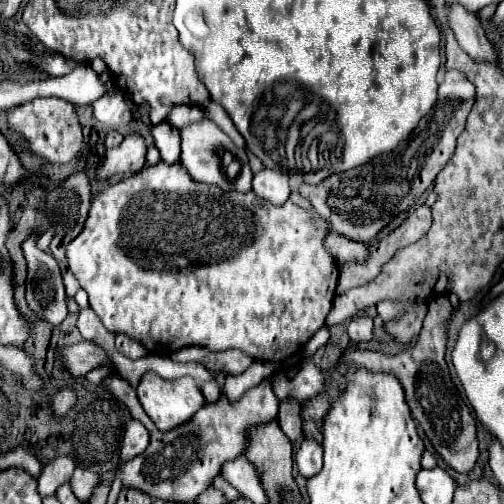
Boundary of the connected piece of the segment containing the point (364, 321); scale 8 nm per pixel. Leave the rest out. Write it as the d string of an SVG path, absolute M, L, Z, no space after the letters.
M355 316L347 326L349 338L353 344L369 342L373 338L373 320L369 316Z

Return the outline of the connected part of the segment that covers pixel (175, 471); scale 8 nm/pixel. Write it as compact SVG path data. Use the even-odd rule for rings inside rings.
M109 374L107 378L103 378L101 388L117 396L125 406L129 406L131 416L141 420L151 434L151 444L147 446L147 450L135 456L133 460L119 464L115 470L115 476L123 482L123 488L141 490L149 494L151 498L163 500L163 502L195 502L195 498L201 492L205 492L211 480L219 474L221 464L231 458L237 458L243 452L245 430L253 424L275 420L279 410L279 398L273 392L273 384L265 378L257 386L249 388L241 396L241 400L231 404L227 402L225 396L221 396L219 402L203 406L183 426L177 426L169 432L161 432L151 422L151 418L143 412L139 398L135 394L135 388L127 380L123 380L117 374Z

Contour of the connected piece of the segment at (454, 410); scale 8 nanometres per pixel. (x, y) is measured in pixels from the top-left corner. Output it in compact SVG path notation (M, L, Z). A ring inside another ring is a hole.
M441 294L435 300L431 300L429 312L425 316L423 330L421 330L417 342L395 356L385 356L381 352L371 352L371 350L355 350L351 346L345 348L343 356L339 358L339 364L327 376L325 390L317 398L311 398L303 404L303 414L301 414L303 434L322 443L323 420L331 410L331 402L341 398L341 394L347 386L345 376L347 376L349 368L365 368L369 372L385 372L385 374L393 374L401 382L413 418L419 422L419 426L423 428L423 432L431 440L433 448L439 452L439 456L453 470L465 472L465 474L471 472L473 466L477 464L477 458L479 458L479 440L477 440L475 418L471 416L469 406L463 402L455 384L451 382L449 368L445 364L445 344L447 344L445 332L447 332L449 314L451 314L451 302L449 302L447 294Z

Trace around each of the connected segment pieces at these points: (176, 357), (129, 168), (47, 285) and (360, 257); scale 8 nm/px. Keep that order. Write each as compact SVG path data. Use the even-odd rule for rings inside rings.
M187 346L171 354L173 362L201 362L207 370L225 370L227 374L241 374L251 364L253 358L241 350L227 350L227 352L213 352L203 346Z
M129 134L117 146L107 150L101 168L97 170L97 178L105 180L115 174L137 174L145 168L145 154L147 146L141 134Z
M35 238L23 244L27 258L27 302L53 326L61 324L67 316L67 296L61 280L59 264L51 254L37 250Z
M329 230L325 234L325 248L327 252L335 258L337 266L341 268L347 262L363 262L369 254L369 246L363 242L355 242L355 240L347 240L341 234Z

